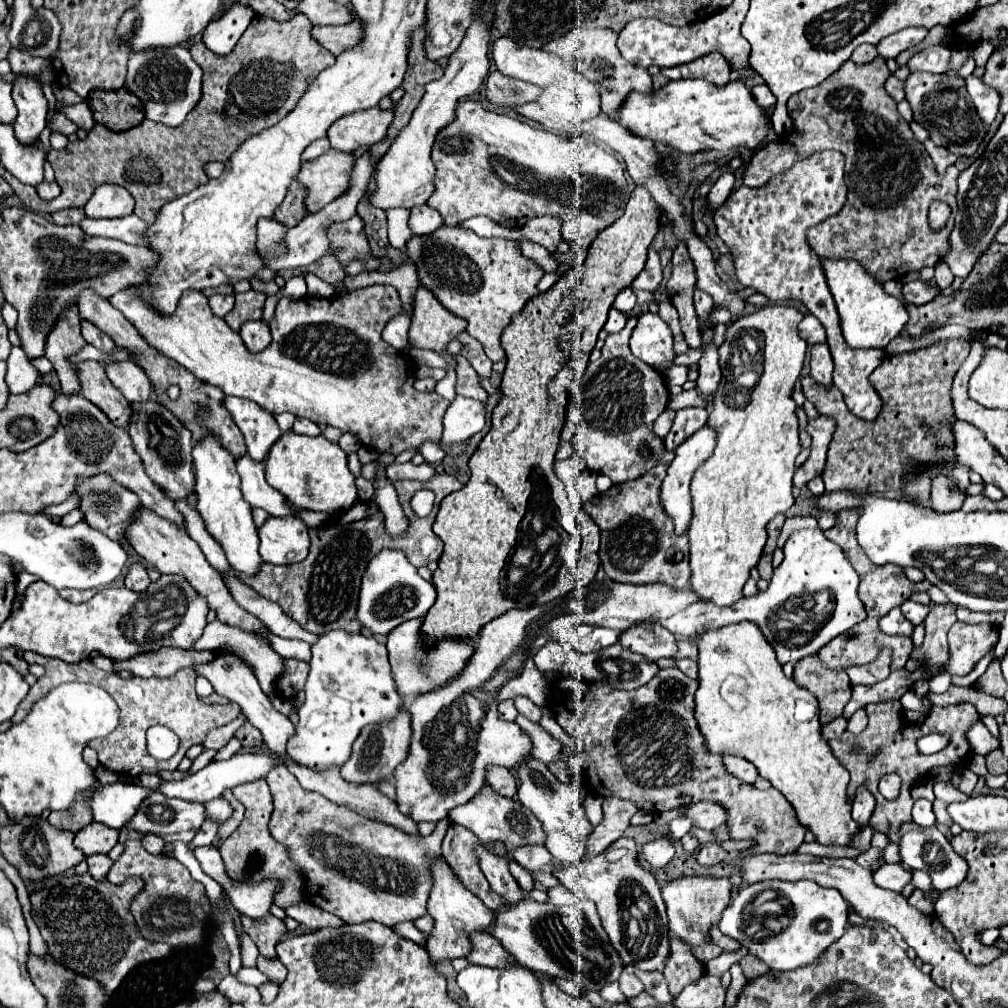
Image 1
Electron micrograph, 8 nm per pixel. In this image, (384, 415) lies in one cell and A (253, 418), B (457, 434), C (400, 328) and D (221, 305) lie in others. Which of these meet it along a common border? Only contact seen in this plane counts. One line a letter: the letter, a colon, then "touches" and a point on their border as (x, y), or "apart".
A: touches (253, 401)
B: touches (442, 430)
C: touches (388, 342)
D: touches (212, 310)

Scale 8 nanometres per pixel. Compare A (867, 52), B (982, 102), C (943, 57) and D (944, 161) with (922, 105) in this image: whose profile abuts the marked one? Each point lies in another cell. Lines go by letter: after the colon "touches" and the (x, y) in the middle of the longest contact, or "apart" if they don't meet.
A: apart
B: touches (973, 104)
C: touches (929, 71)
D: touches (943, 146)

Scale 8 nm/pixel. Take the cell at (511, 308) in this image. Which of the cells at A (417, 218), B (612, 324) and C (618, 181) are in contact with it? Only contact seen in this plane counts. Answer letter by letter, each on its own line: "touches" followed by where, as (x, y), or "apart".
A: touches (430, 233)
B: apart
C: touches (450, 225)

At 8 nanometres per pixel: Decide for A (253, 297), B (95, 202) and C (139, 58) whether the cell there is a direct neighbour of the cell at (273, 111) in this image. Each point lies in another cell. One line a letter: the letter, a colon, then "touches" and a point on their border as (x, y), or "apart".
A: apart
B: touches (116, 184)
C: touches (196, 103)

